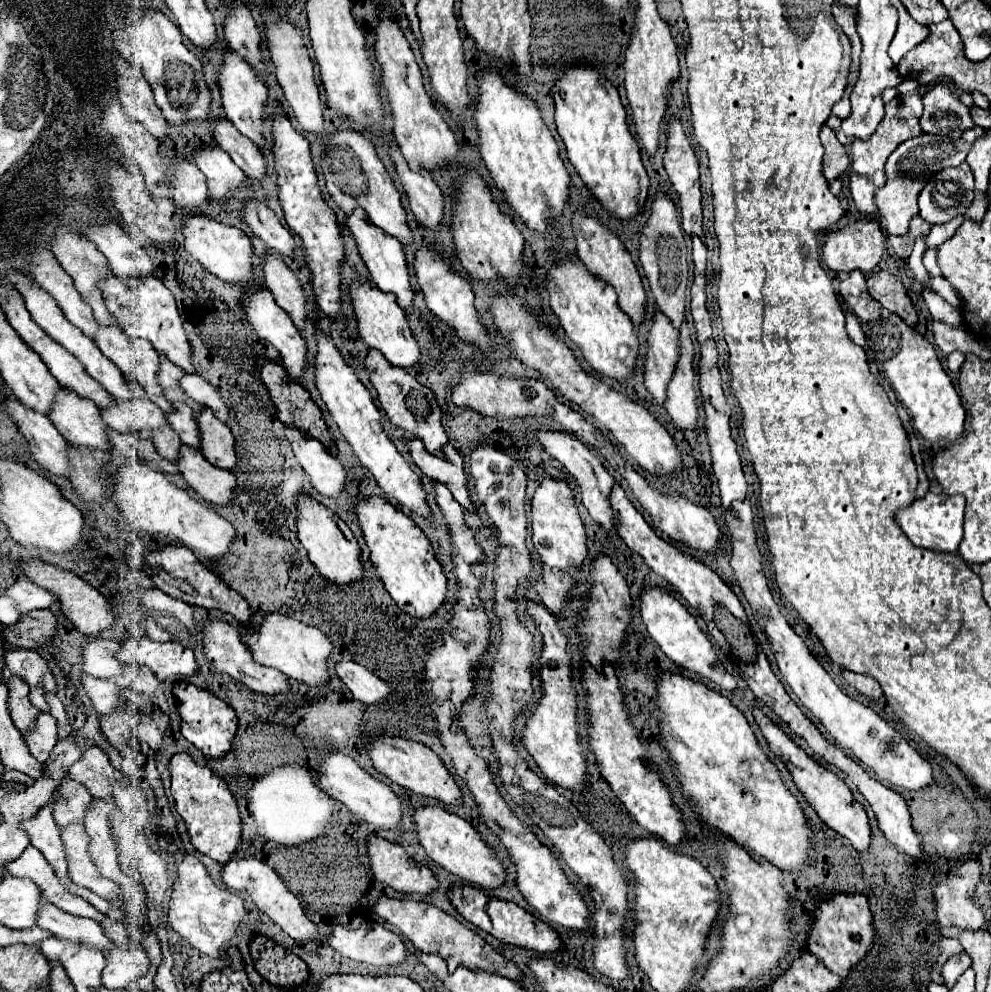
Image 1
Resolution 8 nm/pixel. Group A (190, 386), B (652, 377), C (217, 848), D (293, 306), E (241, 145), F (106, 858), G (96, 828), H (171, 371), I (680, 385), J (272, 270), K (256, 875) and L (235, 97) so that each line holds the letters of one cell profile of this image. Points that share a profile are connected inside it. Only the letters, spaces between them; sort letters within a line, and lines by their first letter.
A
B
C
D J
E
F G
H
I
K
L

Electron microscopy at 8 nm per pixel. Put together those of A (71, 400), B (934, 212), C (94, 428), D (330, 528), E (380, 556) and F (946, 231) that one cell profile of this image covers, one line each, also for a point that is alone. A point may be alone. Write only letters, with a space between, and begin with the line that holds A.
A C
B
D
E
F

